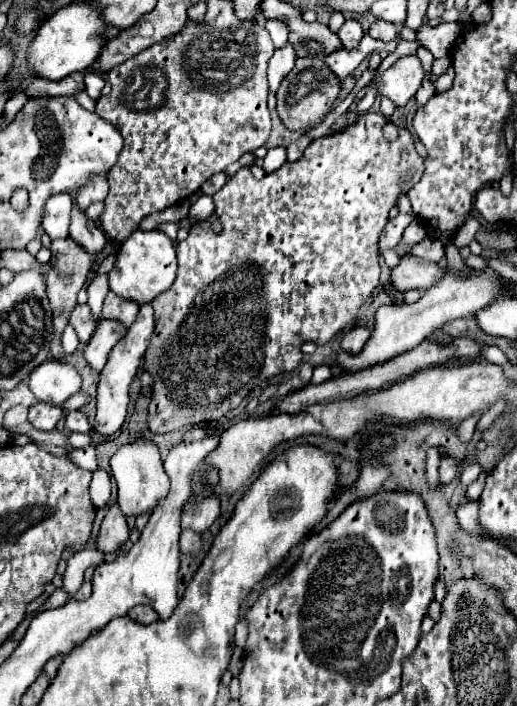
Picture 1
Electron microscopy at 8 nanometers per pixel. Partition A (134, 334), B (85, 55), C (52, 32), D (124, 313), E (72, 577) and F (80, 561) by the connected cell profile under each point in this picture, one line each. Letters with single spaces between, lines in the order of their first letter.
A
B C
D
E F

